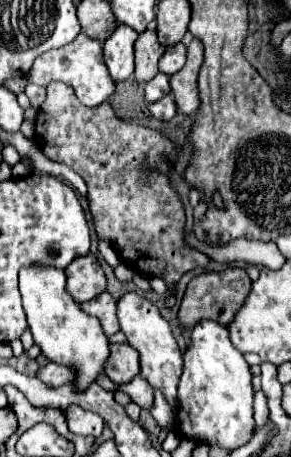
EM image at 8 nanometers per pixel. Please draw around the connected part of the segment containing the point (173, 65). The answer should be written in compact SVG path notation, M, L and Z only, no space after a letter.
M177 43L177 45L173 45L173 47L167 47L165 55L163 55L161 61L159 61L159 71L167 73L167 75L173 75L173 73L177 73L183 65L185 65L185 45L183 45L183 43Z

